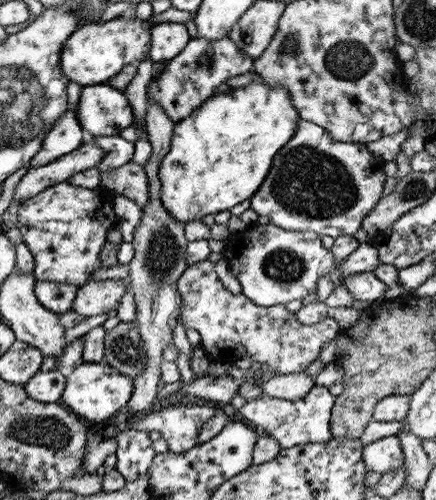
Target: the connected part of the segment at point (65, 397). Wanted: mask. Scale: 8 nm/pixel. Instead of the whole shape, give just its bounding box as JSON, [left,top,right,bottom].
[60,362,133,422]

